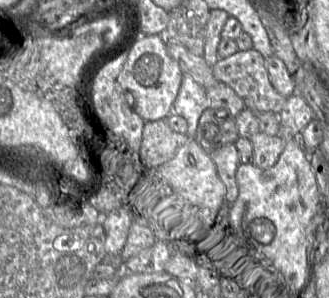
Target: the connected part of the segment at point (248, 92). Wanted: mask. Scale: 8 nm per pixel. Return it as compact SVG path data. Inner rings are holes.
M254 48L219 59L212 71L217 81L230 86L243 99L245 106L255 113L267 111L279 114L286 103L287 98L276 91L270 82L266 59Z

